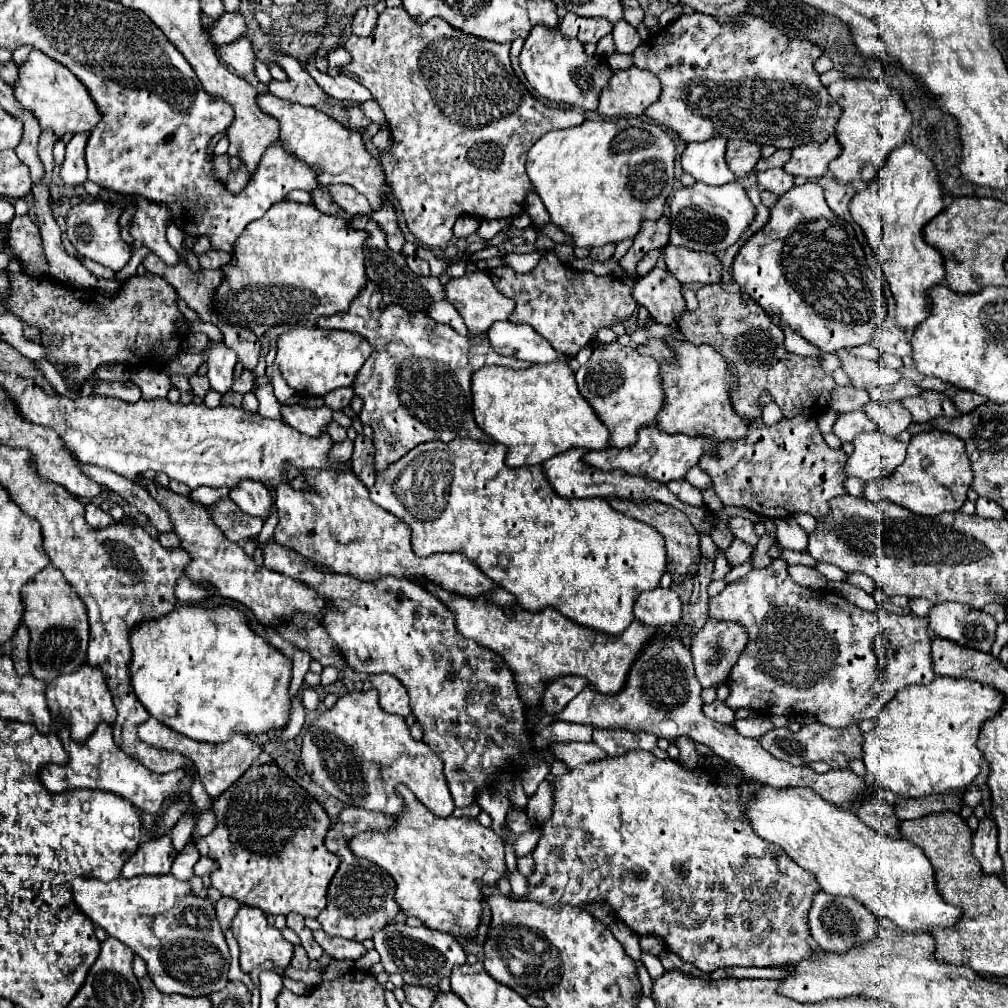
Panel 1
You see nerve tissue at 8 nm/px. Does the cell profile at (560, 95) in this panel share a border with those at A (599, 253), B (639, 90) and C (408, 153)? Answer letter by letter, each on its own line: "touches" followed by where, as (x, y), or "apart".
A: apart
B: touches (602, 89)
C: touches (560, 106)

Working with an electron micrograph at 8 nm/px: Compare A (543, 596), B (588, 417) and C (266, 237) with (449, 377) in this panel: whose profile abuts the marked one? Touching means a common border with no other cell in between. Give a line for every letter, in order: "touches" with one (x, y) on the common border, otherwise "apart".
A: touches (430, 441)
B: touches (471, 393)
C: touches (355, 298)

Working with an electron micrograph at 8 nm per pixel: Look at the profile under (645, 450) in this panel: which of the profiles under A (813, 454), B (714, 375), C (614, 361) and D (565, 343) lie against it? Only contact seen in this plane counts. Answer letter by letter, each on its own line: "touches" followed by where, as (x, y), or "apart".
A: touches (707, 452)
B: touches (683, 433)
C: touches (636, 436)
D: apart

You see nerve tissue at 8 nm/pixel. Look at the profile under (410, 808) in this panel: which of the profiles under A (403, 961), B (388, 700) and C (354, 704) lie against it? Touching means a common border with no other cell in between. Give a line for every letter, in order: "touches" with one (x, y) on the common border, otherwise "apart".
A: touches (439, 930)
B: apart
C: touches (416, 798)

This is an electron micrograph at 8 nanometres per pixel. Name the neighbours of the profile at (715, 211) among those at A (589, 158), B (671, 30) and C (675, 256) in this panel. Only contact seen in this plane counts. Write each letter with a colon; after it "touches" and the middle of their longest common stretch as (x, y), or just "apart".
A: touches (669, 197)
B: apart
C: touches (693, 249)

